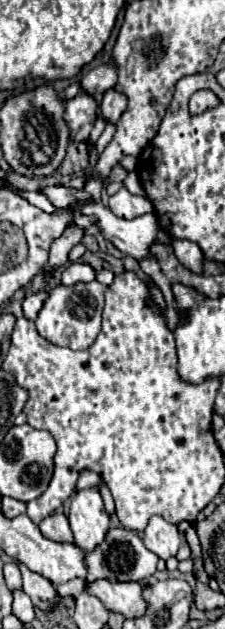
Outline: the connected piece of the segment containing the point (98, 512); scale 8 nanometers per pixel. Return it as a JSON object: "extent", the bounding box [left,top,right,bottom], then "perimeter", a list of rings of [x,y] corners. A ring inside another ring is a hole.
{"extent":[68,489,110,551],"perimeter":[[[80,489],[72,495],[68,519],[74,533],[74,543],[86,551],[96,547],[110,529],[108,513],[96,489]]]}

